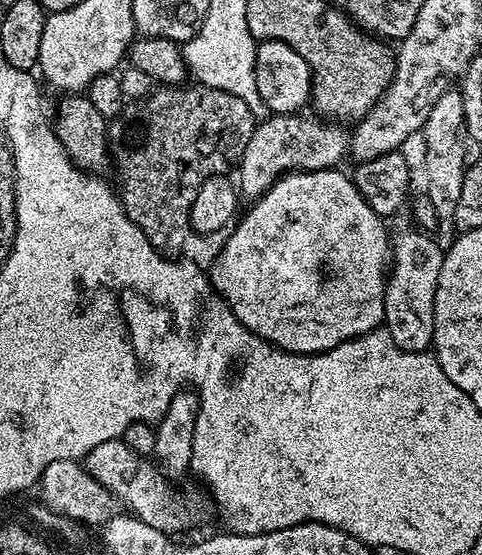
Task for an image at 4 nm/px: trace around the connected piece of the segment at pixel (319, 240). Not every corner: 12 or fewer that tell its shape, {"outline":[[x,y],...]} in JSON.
{"outline":[[348,173],[277,179],[207,274],[323,354],[385,320],[386,223]]}

